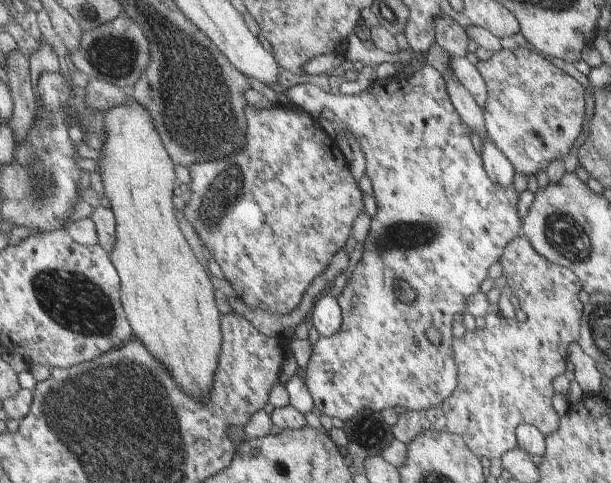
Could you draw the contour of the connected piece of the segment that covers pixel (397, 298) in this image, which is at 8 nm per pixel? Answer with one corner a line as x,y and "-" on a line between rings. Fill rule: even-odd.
424,66
413,72
409,76
398,75
391,81
376,81
365,90
351,95
333,95
321,90
316,83
296,84
288,89
280,89
291,102
292,106
304,110
308,115
315,118
321,116
321,109
328,108
333,113
334,119
340,121
348,133
356,139
365,157
364,175
370,179
372,193
376,205
375,215
369,224
368,235
363,245
361,259
357,262
352,275
342,289
342,293
336,299
341,309
341,326
339,331
331,336
319,336
315,345
311,345
311,354
308,363
305,365
305,386
312,398
313,405
320,414
328,417
338,417
345,422
353,416
359,409
369,409
380,412
388,407
404,407
410,411
420,411
440,405
446,398
450,398
454,393
458,383
458,368
452,363
452,351
450,351
450,341
452,341
452,317
456,313
464,313
464,299
472,293
478,292
480,281
486,277
486,271
492,263
498,261
498,257
503,255
502,249
506,249
510,239
514,239
520,231
520,219
516,217
516,201
518,195
514,193
512,185
500,187
494,183
480,163
478,153
472,147
470,141
470,131
468,126
461,119
459,112
451,103
451,98
447,94
446,81
433,67
-
429,326
434,327
440,333
440,341
431,343
424,334
424,330

